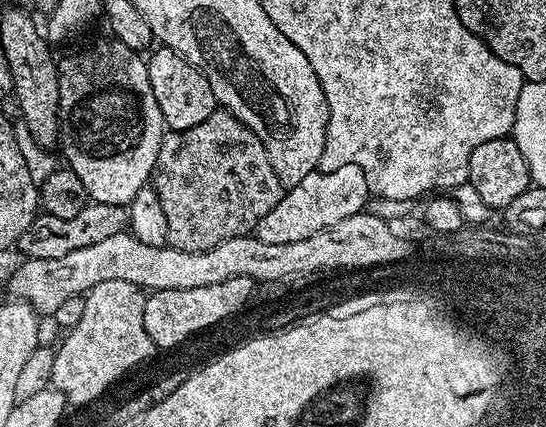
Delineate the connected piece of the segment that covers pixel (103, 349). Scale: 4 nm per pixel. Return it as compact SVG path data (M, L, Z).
M106 280L90 288L83 296L85 314L73 326L58 347L63 356L85 354L85 360L99 366L103 382L114 380L128 365L141 361L147 353L149 334L145 330L145 292L133 282Z

